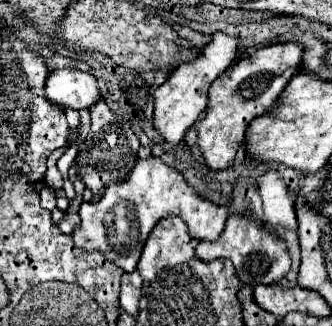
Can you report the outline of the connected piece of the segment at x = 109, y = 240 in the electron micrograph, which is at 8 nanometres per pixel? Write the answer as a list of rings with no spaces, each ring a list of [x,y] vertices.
[[[150,155],[136,163],[128,179],[124,179],[122,183],[112,183],[100,199],[80,205],[82,223],[72,237],[78,247],[86,251],[94,251],[94,249],[104,251],[112,263],[120,265],[124,271],[130,273],[138,265],[148,233],[162,217],[166,217],[168,213],[182,215],[182,219],[190,229],[192,239],[214,241],[224,231],[230,203],[232,201],[228,201],[226,205],[216,205],[208,201],[206,197],[198,195],[190,187],[190,183],[184,179],[184,175],[178,169],[168,167],[160,157]]]

